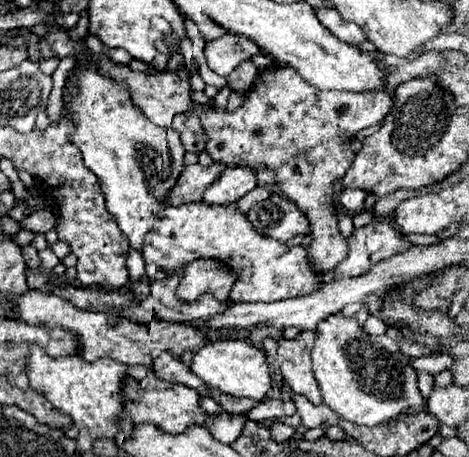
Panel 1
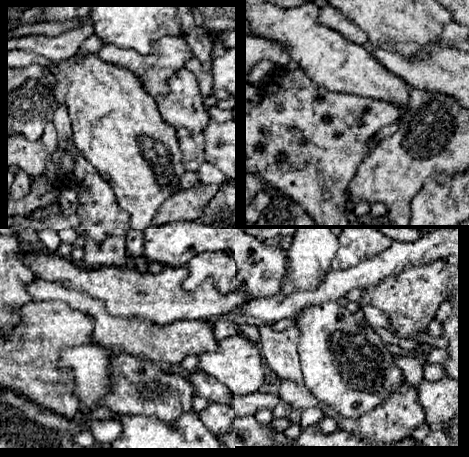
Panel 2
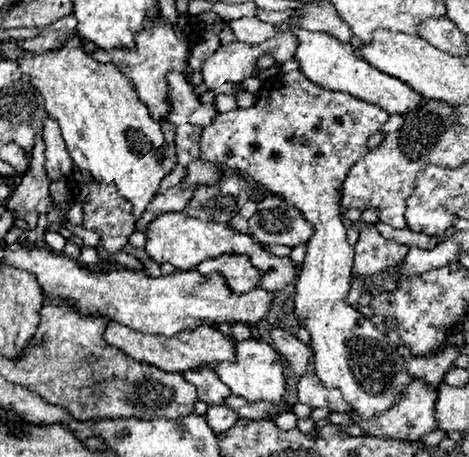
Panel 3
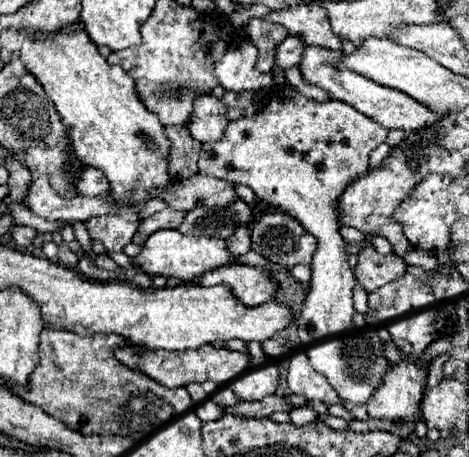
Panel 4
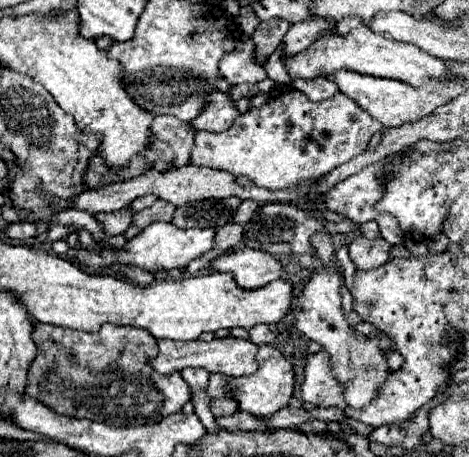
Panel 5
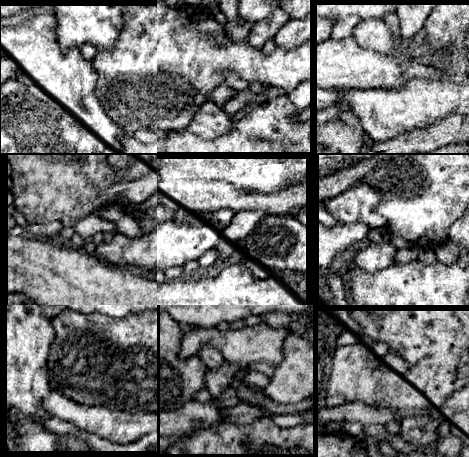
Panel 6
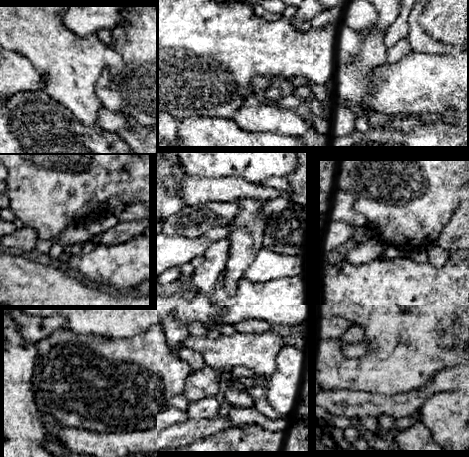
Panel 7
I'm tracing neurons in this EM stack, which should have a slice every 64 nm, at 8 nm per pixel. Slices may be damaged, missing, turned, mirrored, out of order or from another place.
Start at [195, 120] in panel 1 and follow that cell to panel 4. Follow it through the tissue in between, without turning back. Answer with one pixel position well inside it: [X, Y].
[183, 159]

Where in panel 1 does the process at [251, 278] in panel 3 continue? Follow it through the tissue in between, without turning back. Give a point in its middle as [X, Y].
[204, 275]

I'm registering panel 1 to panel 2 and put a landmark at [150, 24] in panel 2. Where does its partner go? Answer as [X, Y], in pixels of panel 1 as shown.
[141, 24]

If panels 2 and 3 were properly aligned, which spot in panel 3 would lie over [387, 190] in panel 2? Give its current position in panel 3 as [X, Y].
[381, 190]

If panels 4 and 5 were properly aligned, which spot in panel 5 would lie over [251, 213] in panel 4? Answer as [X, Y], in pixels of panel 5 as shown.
[245, 202]

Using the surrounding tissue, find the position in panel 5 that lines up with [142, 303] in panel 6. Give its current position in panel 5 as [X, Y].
[118, 310]

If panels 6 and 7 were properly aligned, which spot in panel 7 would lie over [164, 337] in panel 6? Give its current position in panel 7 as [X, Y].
[154, 356]

